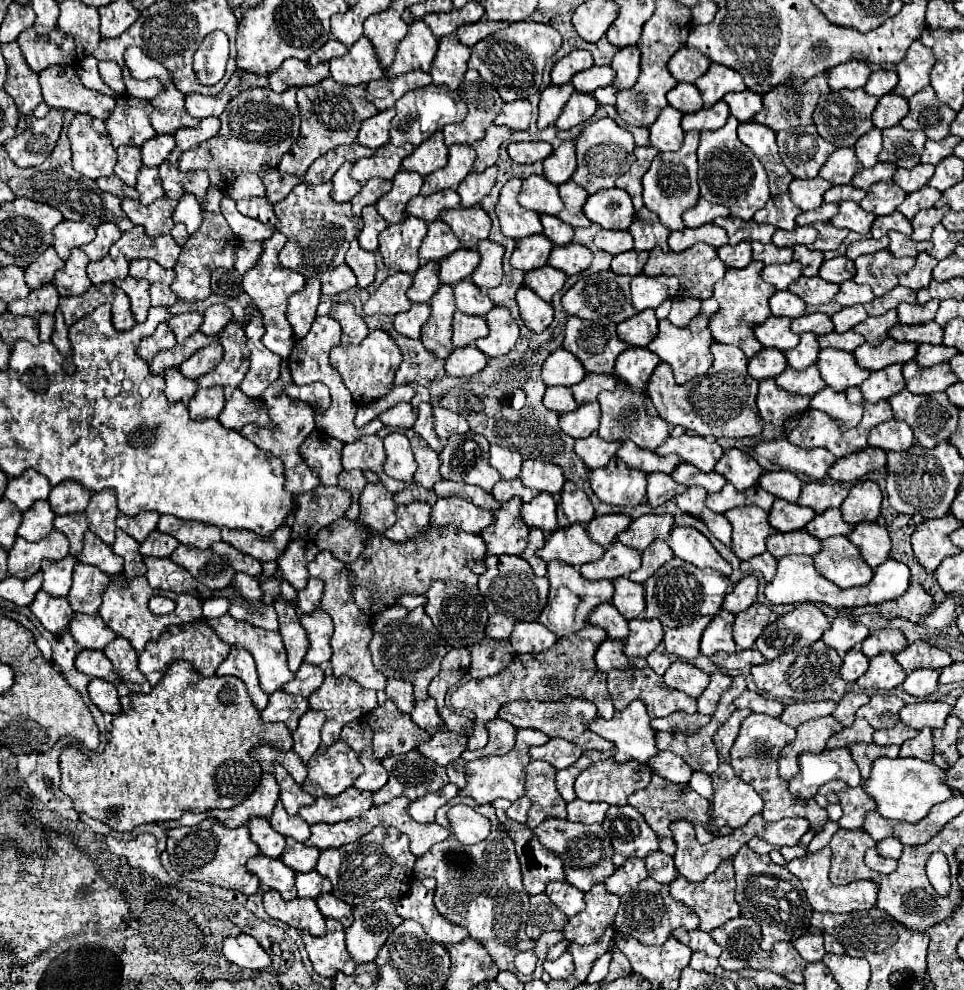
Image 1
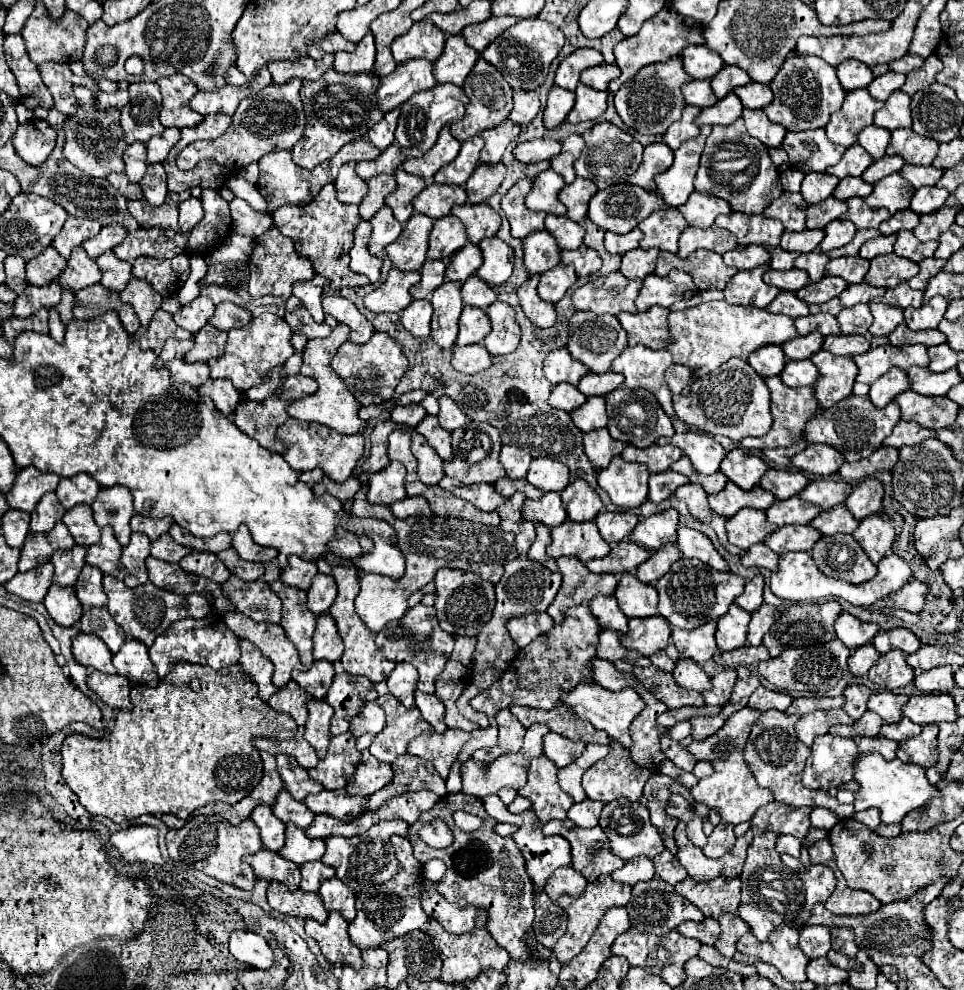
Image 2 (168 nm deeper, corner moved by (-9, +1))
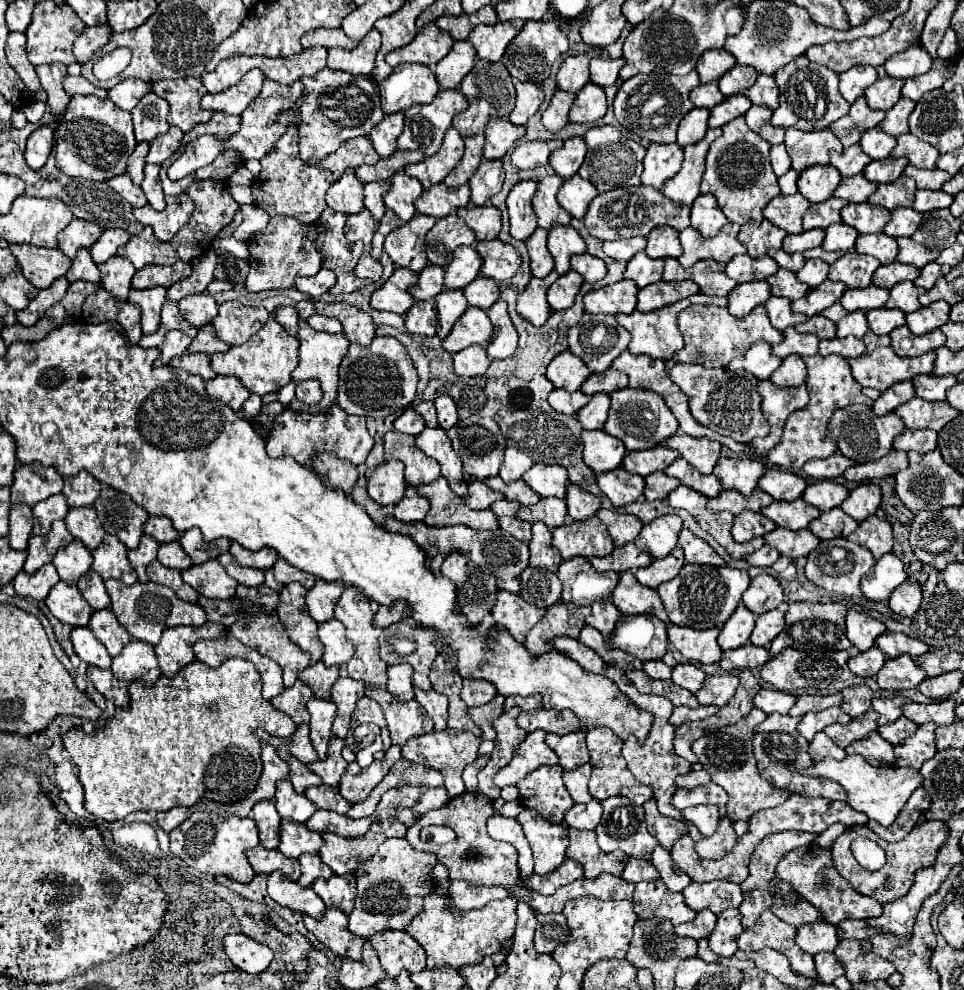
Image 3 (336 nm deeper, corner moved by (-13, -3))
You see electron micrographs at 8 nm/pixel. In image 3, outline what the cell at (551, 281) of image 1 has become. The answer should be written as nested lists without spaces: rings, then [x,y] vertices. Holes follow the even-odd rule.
[[[568,271],[566,275],[558,277],[548,289],[548,303],[552,311],[568,309],[574,303],[574,297],[582,285],[582,277],[576,271]]]

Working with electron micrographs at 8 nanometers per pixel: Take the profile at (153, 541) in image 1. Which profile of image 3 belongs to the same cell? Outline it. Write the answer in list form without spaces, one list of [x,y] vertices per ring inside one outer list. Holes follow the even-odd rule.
[[[172,541],[172,543],[162,543],[160,549],[158,549],[158,561],[164,565],[164,567],[172,567],[172,569],[188,569],[192,565],[190,557],[184,553],[182,545],[178,541]]]

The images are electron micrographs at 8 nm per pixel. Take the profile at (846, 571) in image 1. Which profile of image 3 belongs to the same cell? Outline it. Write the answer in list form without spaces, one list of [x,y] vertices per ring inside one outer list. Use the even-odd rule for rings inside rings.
[[[828,539],[822,541],[810,555],[808,555],[808,563],[806,563],[806,577],[826,589],[828,593],[836,593],[836,595],[848,595],[848,597],[862,597],[860,591],[860,581],[862,577],[866,577],[866,573],[874,567],[876,559],[872,557],[870,551],[866,551],[860,545],[850,543],[848,539]]]

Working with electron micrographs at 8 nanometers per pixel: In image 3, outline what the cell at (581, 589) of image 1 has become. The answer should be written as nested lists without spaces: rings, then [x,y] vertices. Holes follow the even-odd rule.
[[[584,557],[562,561],[558,569],[562,581],[562,603],[590,605],[596,599],[608,599],[618,585],[618,573],[598,573]]]

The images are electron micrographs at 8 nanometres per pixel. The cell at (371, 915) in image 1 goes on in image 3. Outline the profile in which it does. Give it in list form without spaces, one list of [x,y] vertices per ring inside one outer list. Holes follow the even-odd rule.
[[[388,839],[380,845],[378,853],[362,865],[356,873],[358,895],[354,911],[348,915],[348,929],[362,937],[370,939],[374,933],[386,933],[386,929],[406,931],[410,921],[422,913],[422,901],[432,893],[432,867],[436,865],[434,853],[422,853],[410,847],[406,839]]]

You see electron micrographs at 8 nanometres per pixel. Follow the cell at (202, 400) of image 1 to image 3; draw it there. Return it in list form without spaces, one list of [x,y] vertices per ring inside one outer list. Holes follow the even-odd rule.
[[[214,377],[206,381],[206,391],[210,397],[216,397],[222,403],[230,405],[234,411],[240,411],[242,403],[250,397],[250,391],[236,377]]]

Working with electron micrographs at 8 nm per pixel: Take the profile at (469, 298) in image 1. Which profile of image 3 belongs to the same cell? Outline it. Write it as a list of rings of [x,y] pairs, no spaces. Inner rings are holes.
[[[476,277],[474,281],[470,281],[464,287],[464,295],[472,307],[480,307],[486,311],[490,305],[494,305],[498,301],[500,291],[498,291],[498,285],[494,279]]]

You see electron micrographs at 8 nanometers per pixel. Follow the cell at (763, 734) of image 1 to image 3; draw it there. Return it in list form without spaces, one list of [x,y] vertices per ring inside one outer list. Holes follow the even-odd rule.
[[[772,713],[772,715],[766,717],[766,721],[756,725],[756,729],[754,729],[754,757],[758,761],[760,777],[770,781],[778,789],[786,789],[788,793],[798,793],[802,797],[826,797],[826,799],[832,799],[832,801],[846,801],[846,793],[842,793],[842,785],[834,785],[834,781],[826,781],[826,777],[806,777],[802,773],[802,769],[806,769],[806,765],[812,765],[814,761],[808,753],[808,741],[796,729],[798,721],[800,721],[800,717]]]

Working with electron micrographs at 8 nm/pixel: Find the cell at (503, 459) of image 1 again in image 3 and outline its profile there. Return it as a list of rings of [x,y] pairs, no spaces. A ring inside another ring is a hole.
[[[508,447],[508,449],[506,449],[506,455],[504,455],[504,463],[502,463],[502,467],[500,467],[500,477],[502,477],[506,483],[518,481],[518,479],[522,479],[522,475],[524,475],[532,465],[534,465],[534,461],[532,461],[526,453]]]

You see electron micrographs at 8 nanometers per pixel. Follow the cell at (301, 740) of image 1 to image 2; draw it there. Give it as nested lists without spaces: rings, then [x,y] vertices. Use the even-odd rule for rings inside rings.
[[[312,699],[308,703],[308,721],[306,721],[306,741],[316,749],[318,759],[326,757],[328,741],[330,741],[330,719],[332,709],[326,701]]]

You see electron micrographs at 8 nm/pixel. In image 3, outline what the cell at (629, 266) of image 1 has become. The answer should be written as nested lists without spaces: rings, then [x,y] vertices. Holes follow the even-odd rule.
[[[640,251],[628,261],[624,277],[636,281],[636,285],[642,289],[662,279],[662,267],[664,267],[662,259],[650,259],[644,251]]]

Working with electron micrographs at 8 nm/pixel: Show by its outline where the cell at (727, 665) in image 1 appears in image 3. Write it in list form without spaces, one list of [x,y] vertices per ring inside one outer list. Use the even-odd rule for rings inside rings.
[[[746,643],[744,647],[726,651],[722,655],[720,667],[726,669],[726,671],[734,671],[734,669],[756,669],[756,667],[762,667],[768,659],[770,659],[770,653],[764,647],[756,647],[752,643]]]

